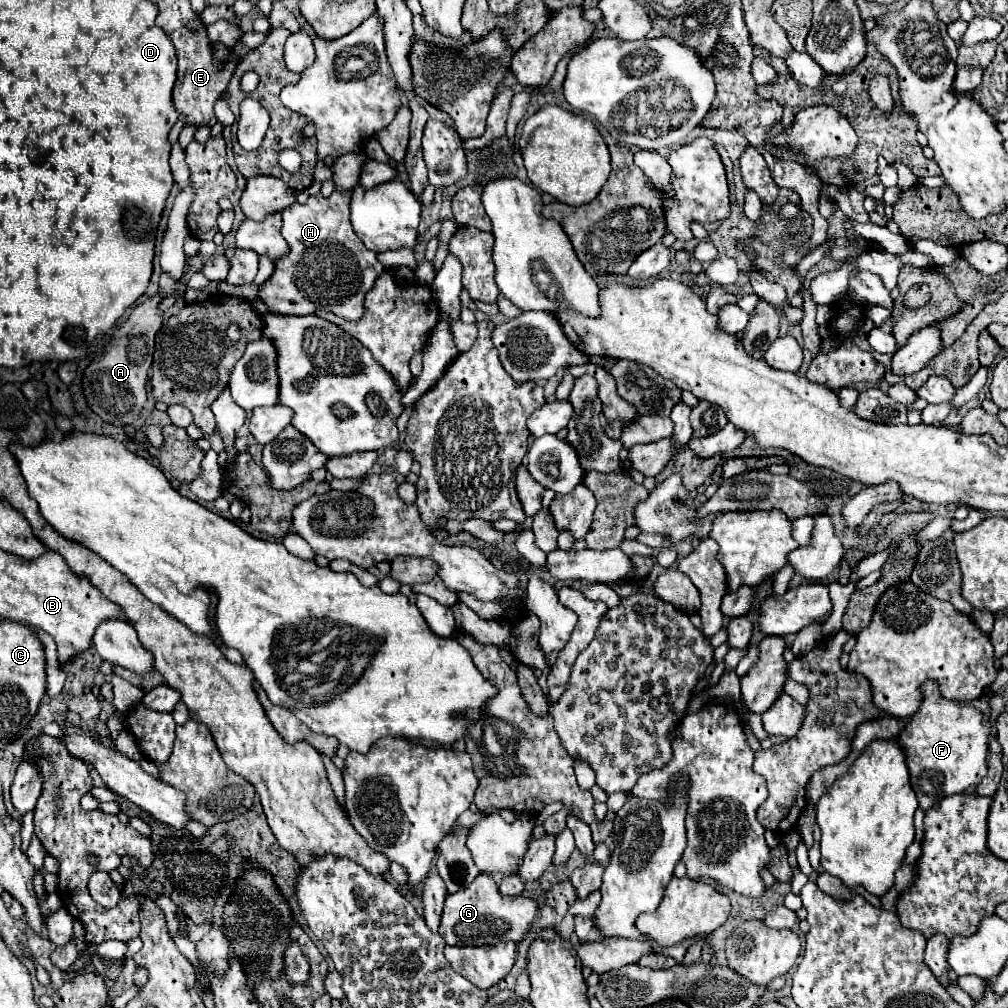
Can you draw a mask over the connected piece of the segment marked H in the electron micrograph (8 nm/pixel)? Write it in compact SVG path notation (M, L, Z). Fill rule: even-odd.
M334 190L328 198L316 194L304 204L296 202L282 212L282 234L290 244L290 254L276 262L272 278L260 286L260 298L272 312L284 316L308 316L316 310L326 310L344 320L360 320L364 316L364 298L374 286L374 280L382 274L384 264L376 258L376 252L368 250L354 234L350 226L350 196L350 190Z

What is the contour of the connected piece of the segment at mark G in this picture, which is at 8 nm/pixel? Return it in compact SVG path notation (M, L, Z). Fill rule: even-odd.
M478 874L468 888L446 896L438 934L446 940L446 944L454 946L482 946L508 940L520 942L528 932L532 932L532 926L538 922L538 918L540 904L536 900L528 896L508 898L506 894L500 894L490 874Z

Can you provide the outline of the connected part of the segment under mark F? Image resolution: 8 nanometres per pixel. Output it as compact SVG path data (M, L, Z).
M928 680L920 686L924 694L920 710L906 722L904 730L898 736L898 746L906 754L906 766L910 770L910 784L918 798L922 810L932 808L950 794L966 792L974 788L986 774L986 756L988 756L988 712L986 702L950 702L944 700L938 692L936 682Z

